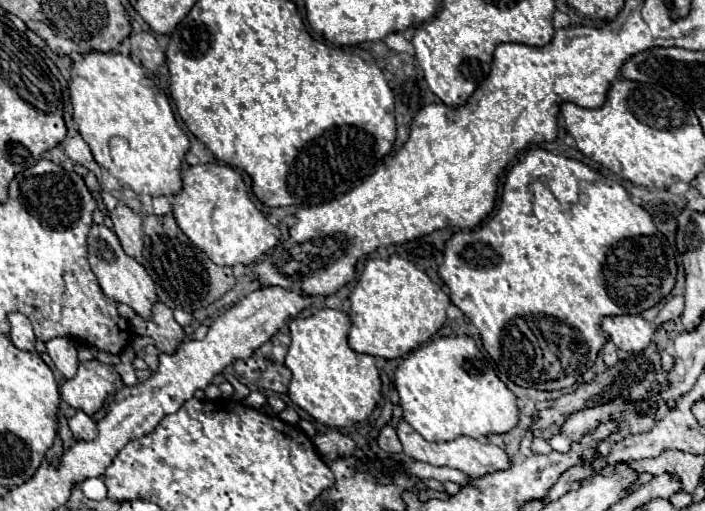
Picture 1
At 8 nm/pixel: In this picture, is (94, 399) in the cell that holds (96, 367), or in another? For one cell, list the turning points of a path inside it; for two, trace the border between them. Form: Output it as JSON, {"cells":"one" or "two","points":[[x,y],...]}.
{"cells":"one","points":[[91,373],[101,393]]}

